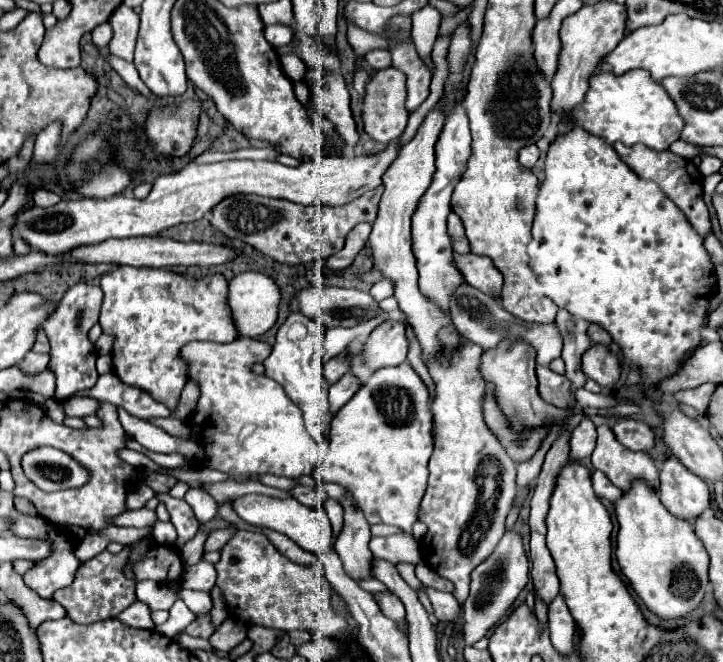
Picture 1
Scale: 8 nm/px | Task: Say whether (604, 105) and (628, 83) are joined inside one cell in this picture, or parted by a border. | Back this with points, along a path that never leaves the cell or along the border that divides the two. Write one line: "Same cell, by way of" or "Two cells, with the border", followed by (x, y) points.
Same cell, by way of (620, 97)

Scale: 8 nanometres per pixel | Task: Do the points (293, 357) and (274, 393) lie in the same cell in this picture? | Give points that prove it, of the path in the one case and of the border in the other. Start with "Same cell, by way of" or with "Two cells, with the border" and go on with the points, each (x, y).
Two cells, with the border (265, 374), (277, 380), (284, 387), (284, 390), (296, 403), (296, 406), (300, 407), (304, 420)

